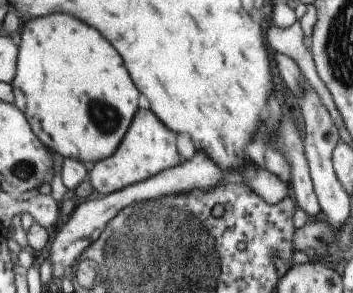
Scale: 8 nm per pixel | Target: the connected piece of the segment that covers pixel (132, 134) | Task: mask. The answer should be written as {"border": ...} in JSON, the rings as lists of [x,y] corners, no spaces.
{"border":[[[139,109],[116,152],[108,158],[94,162],[89,181],[98,195],[106,196],[148,180],[183,161],[173,131],[169,131],[151,109]]]}

